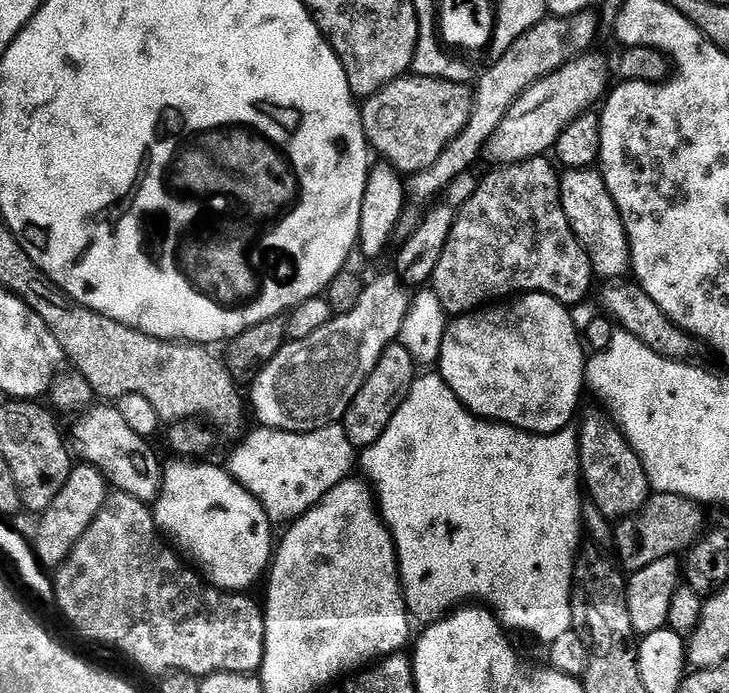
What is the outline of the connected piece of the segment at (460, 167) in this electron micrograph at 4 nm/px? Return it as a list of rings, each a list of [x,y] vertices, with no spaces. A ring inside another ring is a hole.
[[[589,10],[573,16],[548,16],[539,20],[533,28],[526,30],[526,34],[522,34],[522,38],[514,42],[514,46],[510,46],[510,50],[506,50],[506,54],[502,54],[502,58],[498,58],[498,62],[494,62],[494,66],[485,68],[474,84],[470,122],[458,139],[442,152],[434,166],[430,166],[427,172],[417,172],[411,177],[411,195],[413,192],[420,200],[434,195],[437,197],[454,179],[465,175],[471,169],[468,167],[482,156],[498,126],[502,126],[502,118],[506,118],[510,106],[514,106],[514,102],[518,102],[518,98],[522,98],[530,86],[591,49],[588,47],[595,42],[600,32],[600,20],[594,13]]]

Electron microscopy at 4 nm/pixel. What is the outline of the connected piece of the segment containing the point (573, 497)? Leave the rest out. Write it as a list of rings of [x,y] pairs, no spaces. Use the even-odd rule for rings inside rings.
[[[420,374],[410,386],[410,394],[406,394],[402,406],[398,406],[394,418],[390,418],[390,426],[386,426],[382,438],[363,449],[358,464],[360,468],[364,467],[363,475],[370,481],[378,497],[380,515],[384,517],[385,526],[392,531],[392,540],[396,544],[396,559],[400,561],[400,585],[404,588],[404,601],[413,621],[443,620],[453,610],[469,602],[479,602],[481,605],[490,606],[505,629],[517,628],[520,632],[529,632],[530,635],[537,636],[544,646],[551,646],[561,634],[573,631],[572,566],[582,548],[580,536],[582,538],[584,504],[580,474],[580,438],[575,427],[569,426],[560,432],[533,434],[520,428],[512,428],[509,424],[497,424],[495,420],[483,420],[465,408],[464,403],[456,397],[454,390],[450,390],[450,386],[440,375]]]

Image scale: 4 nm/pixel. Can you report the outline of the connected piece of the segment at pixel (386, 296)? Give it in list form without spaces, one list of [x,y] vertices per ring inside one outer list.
[[[395,275],[380,276],[376,281],[365,283],[362,298],[358,298],[358,306],[345,316],[333,315],[322,330],[314,330],[310,338],[289,340],[282,350],[259,372],[250,385],[250,408],[256,411],[259,423],[263,427],[288,432],[310,432],[322,430],[331,424],[339,424],[344,419],[350,402],[354,402],[354,394],[362,386],[362,382],[374,370],[382,350],[399,337],[402,322],[408,313],[409,293],[396,279]]]

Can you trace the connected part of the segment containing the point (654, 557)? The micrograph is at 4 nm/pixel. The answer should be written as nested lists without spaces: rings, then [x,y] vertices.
[[[669,492],[653,495],[641,512],[615,525],[614,551],[620,555],[619,567],[631,574],[650,566],[650,562],[658,562],[658,558],[687,553],[705,531],[703,511],[705,509],[697,501],[684,496]]]

